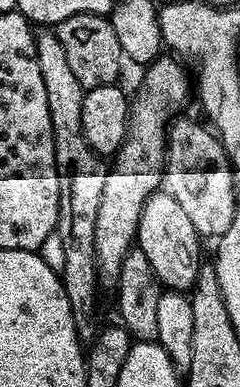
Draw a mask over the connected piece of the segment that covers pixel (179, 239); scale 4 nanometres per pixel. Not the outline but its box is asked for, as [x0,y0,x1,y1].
[135,191,203,290]

